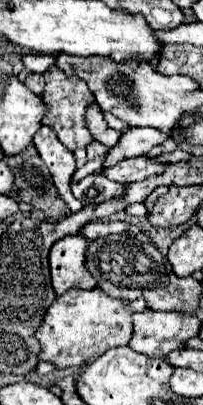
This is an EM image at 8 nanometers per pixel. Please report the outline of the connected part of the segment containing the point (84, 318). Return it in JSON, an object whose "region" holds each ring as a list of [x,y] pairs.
{"region":[[[71,289],[55,299],[49,307],[41,327],[35,331],[35,339],[41,345],[39,359],[53,363],[57,369],[65,367],[81,367],[87,361],[97,359],[103,351],[111,347],[127,345],[133,335],[131,315],[135,311],[145,311],[147,305],[143,299],[123,305],[121,299],[113,299],[105,295],[101,289]]]}

